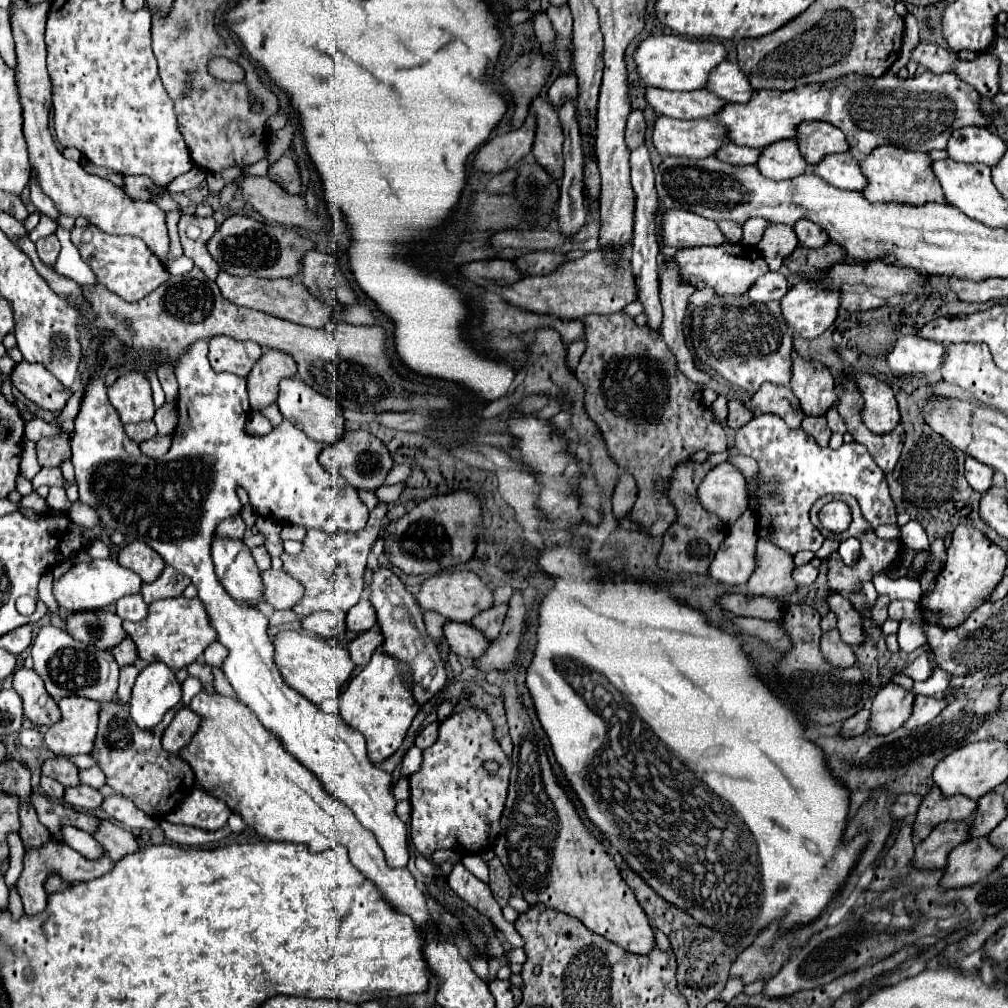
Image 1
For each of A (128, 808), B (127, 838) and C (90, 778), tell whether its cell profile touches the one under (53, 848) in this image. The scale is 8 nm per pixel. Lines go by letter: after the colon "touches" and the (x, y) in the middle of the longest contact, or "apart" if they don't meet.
A: apart
B: touches (108, 858)
C: apart

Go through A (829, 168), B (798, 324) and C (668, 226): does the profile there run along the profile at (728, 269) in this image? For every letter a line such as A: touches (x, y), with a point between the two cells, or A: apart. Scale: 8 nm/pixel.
A: apart
B: apart
C: touches (702, 245)

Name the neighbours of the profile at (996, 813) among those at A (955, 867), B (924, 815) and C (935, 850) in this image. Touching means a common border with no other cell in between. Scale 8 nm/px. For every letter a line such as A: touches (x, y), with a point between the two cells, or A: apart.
A: touches (977, 838)
B: touches (975, 810)
C: touches (968, 829)

